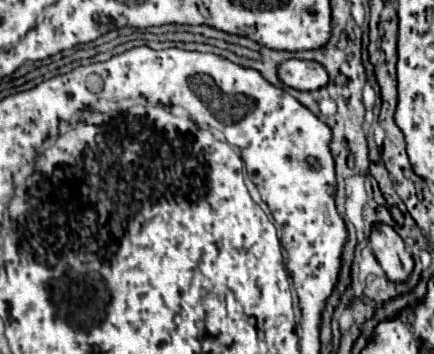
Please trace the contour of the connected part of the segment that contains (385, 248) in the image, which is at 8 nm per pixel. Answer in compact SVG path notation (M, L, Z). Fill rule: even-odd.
M374 225L370 235L370 249L390 281L406 283L410 279L414 269L412 253L406 249L402 237L392 227Z

